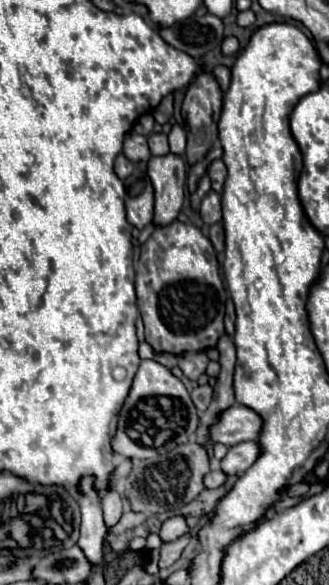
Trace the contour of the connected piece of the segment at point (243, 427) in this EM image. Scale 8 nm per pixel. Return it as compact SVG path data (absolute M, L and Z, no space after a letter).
M229 407L221 417L219 423L211 429L213 443L223 443L227 447L255 441L263 429L263 419L249 407Z

